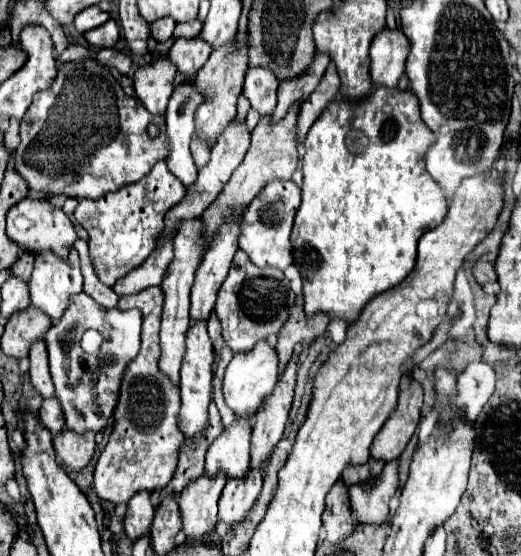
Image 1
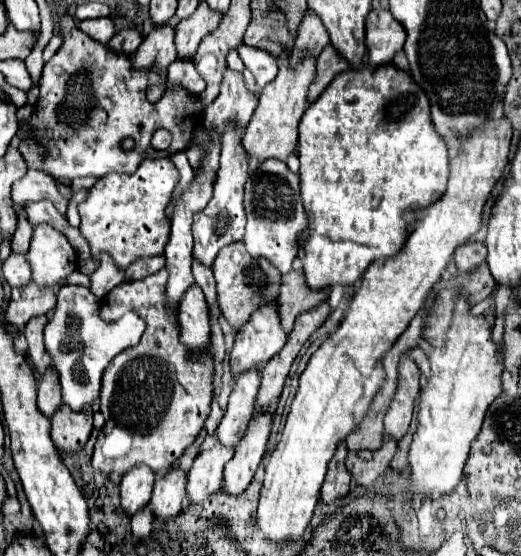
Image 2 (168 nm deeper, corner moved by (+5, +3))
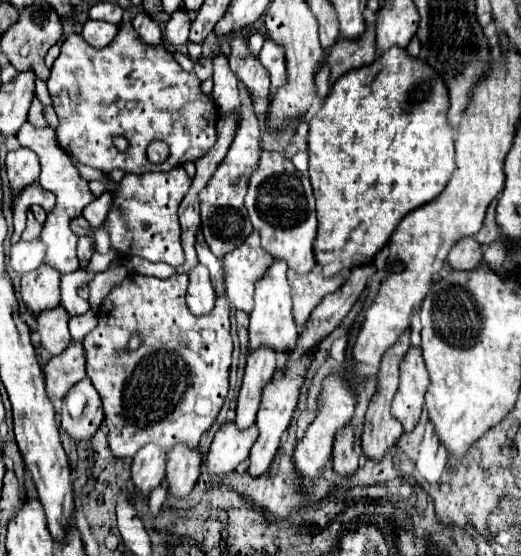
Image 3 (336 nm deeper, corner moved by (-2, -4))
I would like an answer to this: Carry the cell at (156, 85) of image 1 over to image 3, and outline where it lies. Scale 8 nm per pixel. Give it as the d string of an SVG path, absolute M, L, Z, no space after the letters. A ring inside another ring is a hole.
M177 9L177 13L171 13L171 19L165 25L165 43L171 43L175 47L181 47L187 43L191 27L191 15L187 9Z

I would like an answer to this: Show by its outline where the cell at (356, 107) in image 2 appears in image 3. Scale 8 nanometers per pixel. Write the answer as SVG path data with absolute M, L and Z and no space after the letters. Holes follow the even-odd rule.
M397 47L389 49L389 53L379 55L371 65L365 65L361 69L353 69L341 75L337 83L333 83L331 93L327 95L325 103L321 105L317 115L309 121L309 177L311 177L313 193L317 199L317 221L319 221L313 251L315 251L317 263L323 267L325 277L333 277L341 273L343 269L353 269L361 263L369 263L375 257L375 253L387 245L391 233L411 209L417 209L429 203L445 189L455 169L455 147L453 147L455 137L453 137L453 127L447 121L447 111L449 111L449 95L445 93L445 81L441 81L441 75L431 65L427 65L423 59L411 57L405 49L397 49Z

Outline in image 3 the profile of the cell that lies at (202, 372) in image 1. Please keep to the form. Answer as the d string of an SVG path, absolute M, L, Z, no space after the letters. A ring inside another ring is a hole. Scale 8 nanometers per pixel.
M203 265L189 269L187 287L187 307L193 315L207 315L215 305L215 287L209 279L209 271Z

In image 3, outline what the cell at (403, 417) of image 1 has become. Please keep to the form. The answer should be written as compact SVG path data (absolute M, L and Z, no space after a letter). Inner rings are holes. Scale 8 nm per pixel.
M409 347L399 365L399 387L391 403L391 413L397 417L405 431L411 431L419 421L425 403L429 375L419 347Z

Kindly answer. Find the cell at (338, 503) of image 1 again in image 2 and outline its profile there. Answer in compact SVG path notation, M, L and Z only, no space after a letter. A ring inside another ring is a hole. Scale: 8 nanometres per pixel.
M344 444L338 446L334 458L330 460L330 466L328 466L328 474L326 474L326 480L322 484L322 492L320 492L320 502L322 504L332 504L332 502L338 502L340 498L348 496L350 494L350 484L352 484L352 478L344 466L344 458L346 458L348 450Z

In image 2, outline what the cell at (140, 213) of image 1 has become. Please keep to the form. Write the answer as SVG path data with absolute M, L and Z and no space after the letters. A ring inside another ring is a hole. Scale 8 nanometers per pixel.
M144 158L132 176L108 174L104 178L100 178L90 188L86 200L78 204L78 212L82 218L80 232L90 244L90 258L100 262L102 254L108 254L118 268L126 270L140 256L162 254L164 246L168 242L168 236L170 236L170 222L164 216L164 208L170 202L170 196L178 184L178 178L180 178L178 170L170 158Z

